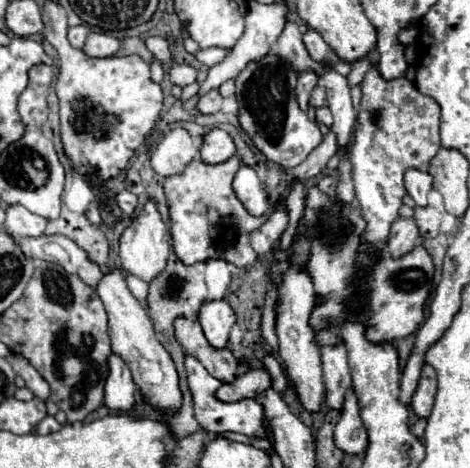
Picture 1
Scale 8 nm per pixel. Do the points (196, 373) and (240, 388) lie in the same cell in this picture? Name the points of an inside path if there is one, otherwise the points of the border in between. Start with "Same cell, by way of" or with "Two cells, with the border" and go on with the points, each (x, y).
Two cells, with the border (223, 383), (217, 389), (216, 396), (218, 400), (239, 402), (241, 399), (256, 398)

